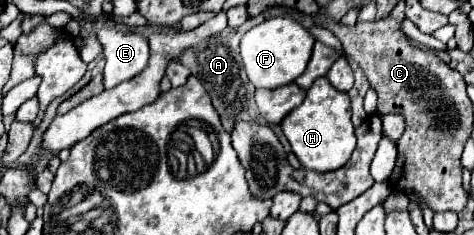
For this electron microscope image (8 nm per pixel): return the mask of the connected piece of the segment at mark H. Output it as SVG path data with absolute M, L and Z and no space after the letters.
M319 77L311 85L305 101L281 121L281 129L301 165L311 171L335 171L351 159L351 153L355 149L349 95L335 89L325 77Z

